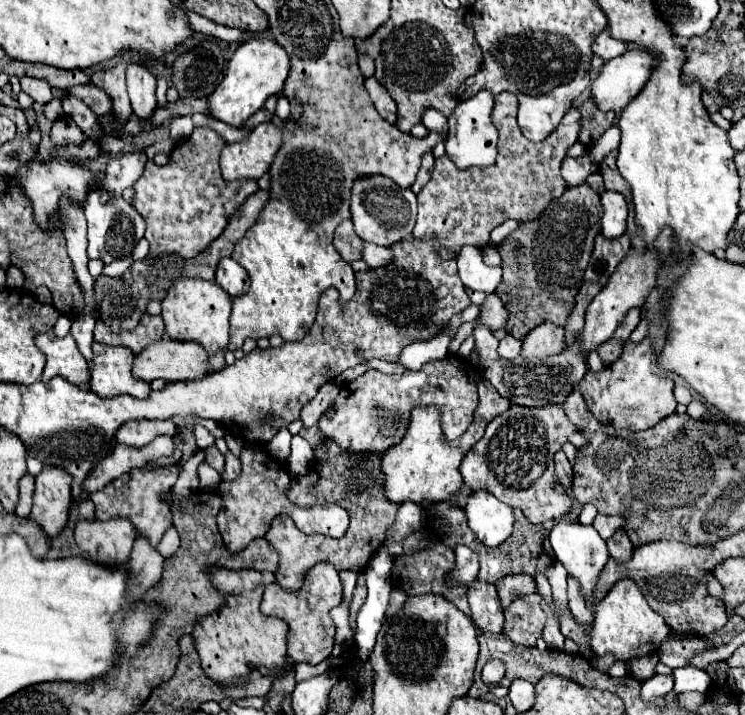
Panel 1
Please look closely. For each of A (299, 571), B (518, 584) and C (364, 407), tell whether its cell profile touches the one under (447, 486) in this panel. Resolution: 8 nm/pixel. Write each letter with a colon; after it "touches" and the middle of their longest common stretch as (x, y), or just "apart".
A: touches (382, 486)
B: apart
C: touches (440, 420)

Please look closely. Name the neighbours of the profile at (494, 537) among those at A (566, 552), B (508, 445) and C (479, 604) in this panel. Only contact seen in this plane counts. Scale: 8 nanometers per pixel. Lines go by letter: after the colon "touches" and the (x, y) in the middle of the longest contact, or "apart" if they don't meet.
A: apart
B: touches (494, 496)
C: apart

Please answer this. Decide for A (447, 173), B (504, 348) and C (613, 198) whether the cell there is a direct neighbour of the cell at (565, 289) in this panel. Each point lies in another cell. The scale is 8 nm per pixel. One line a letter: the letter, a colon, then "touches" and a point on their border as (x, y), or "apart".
A: touches (544, 208)
B: touches (514, 336)
C: touches (602, 213)

